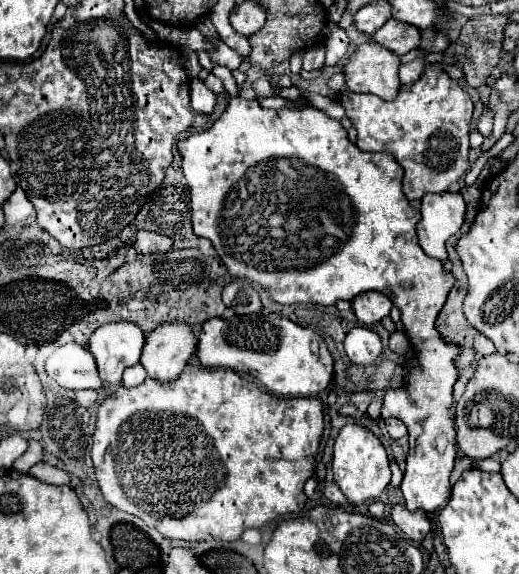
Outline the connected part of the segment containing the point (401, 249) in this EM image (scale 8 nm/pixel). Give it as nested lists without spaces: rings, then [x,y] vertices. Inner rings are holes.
[[[256,99],[230,101],[222,117],[210,129],[196,135],[178,141],[182,171],[190,187],[192,227],[198,237],[212,241],[232,277],[244,277],[260,285],[282,305],[334,305],[340,299],[352,301],[356,295],[376,289],[390,297],[402,311],[404,331],[420,365],[410,367],[406,389],[390,389],[386,393],[382,417],[398,417],[408,425],[410,453],[402,479],[406,509],[434,513],[450,499],[448,477],[456,457],[456,431],[448,409],[452,405],[452,385],[458,377],[454,367],[458,349],[440,339],[434,329],[436,315],[454,285],[454,277],[452,273],[444,273],[442,263],[430,259],[418,245],[416,223],[420,221],[420,213],[410,207],[410,201],[402,193],[404,171],[400,163],[390,153],[360,151],[348,141],[348,133],[340,121],[326,117],[314,107],[274,111],[260,107]]]

